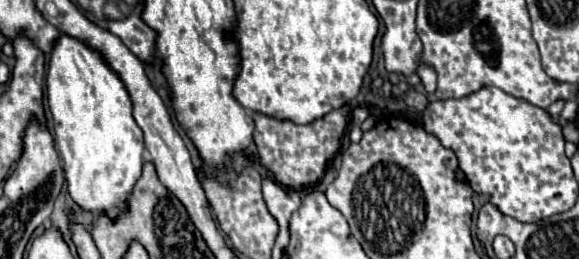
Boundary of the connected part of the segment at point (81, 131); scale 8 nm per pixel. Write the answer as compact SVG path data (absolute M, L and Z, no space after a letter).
M60 35L56 47L52 49L50 63L48 63L48 105L54 119L54 137L56 149L64 161L66 173L66 187L72 201L92 213L92 215L106 215L112 221L118 221L122 213L128 211L128 199L136 181L142 175L142 153L144 153L144 139L142 129L136 125L132 117L132 101L120 77L104 63L100 53L86 47L82 41L72 39L68 35Z

